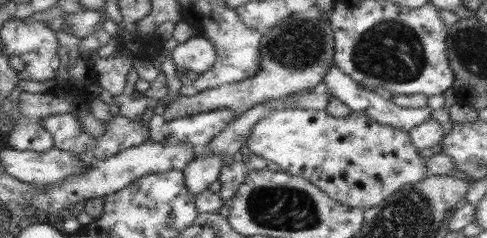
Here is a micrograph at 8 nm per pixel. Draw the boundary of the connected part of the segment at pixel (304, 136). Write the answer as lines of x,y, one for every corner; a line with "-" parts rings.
315,109
276,110
269,117
261,119
246,143
249,151
274,162
285,173
303,177
333,199
362,210
385,202
389,195
395,194
405,186
421,182
430,177
426,157
421,157
417,147
409,139
405,130
393,128
389,124
377,123
365,111
357,111
349,116
337,117

